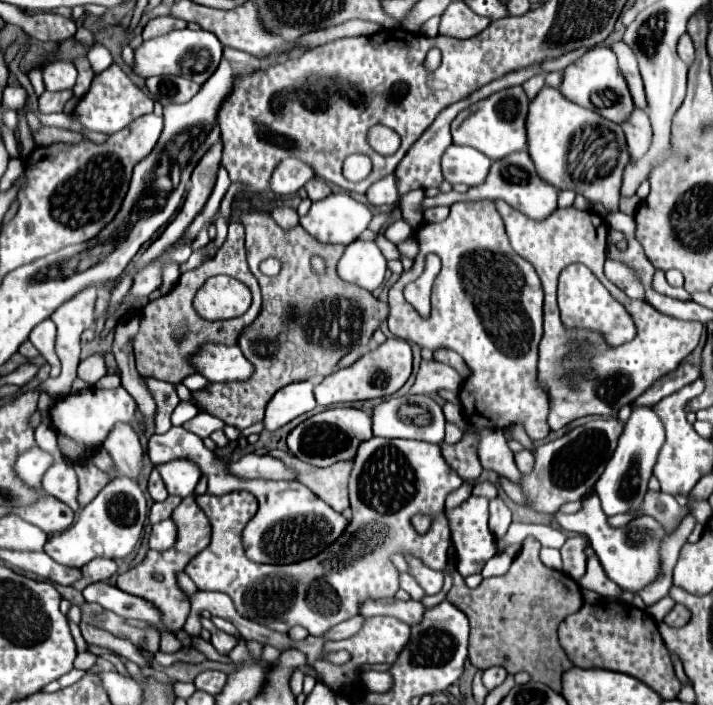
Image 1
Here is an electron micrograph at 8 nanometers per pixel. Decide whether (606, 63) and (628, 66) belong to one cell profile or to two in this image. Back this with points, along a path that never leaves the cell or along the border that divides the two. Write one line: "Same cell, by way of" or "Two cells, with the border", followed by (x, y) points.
Two cells, with the border (609, 44), (617, 57), (619, 70), (627, 81), (634, 107)

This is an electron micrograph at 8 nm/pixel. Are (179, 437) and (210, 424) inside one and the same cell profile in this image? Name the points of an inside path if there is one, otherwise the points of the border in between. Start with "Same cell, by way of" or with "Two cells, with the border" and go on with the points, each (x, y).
Two cells, with the border (182, 427), (185, 428), (185, 430), (188, 430), (189, 432), (196, 434), (197, 436), (199, 436), (199, 438), (202, 439)

